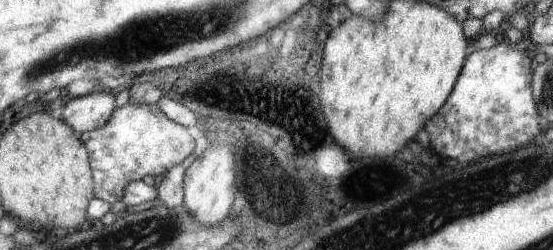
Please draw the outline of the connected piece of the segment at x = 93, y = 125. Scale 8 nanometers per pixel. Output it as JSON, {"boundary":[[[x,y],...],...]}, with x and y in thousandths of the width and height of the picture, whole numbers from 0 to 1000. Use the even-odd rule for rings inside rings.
{"boundary":[[[197,368],[172,372],[130,392],[107,440],[107,472],[146,552],[156,528],[183,512],[193,496],[208,440],[208,384]]]}

